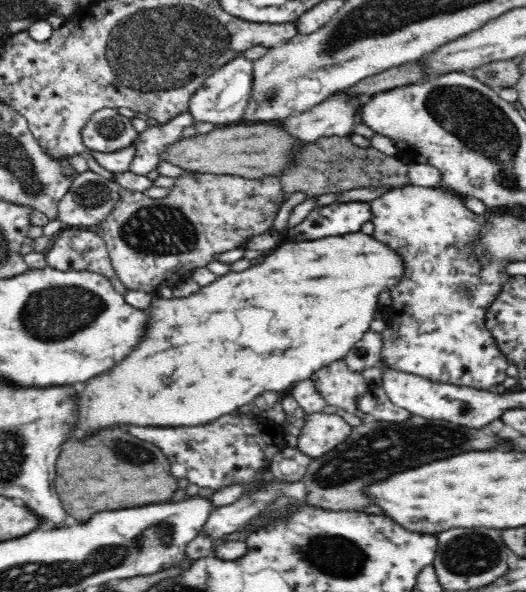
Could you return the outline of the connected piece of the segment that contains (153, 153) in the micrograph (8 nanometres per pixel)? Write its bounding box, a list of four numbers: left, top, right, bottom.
[128,109,195,176]

